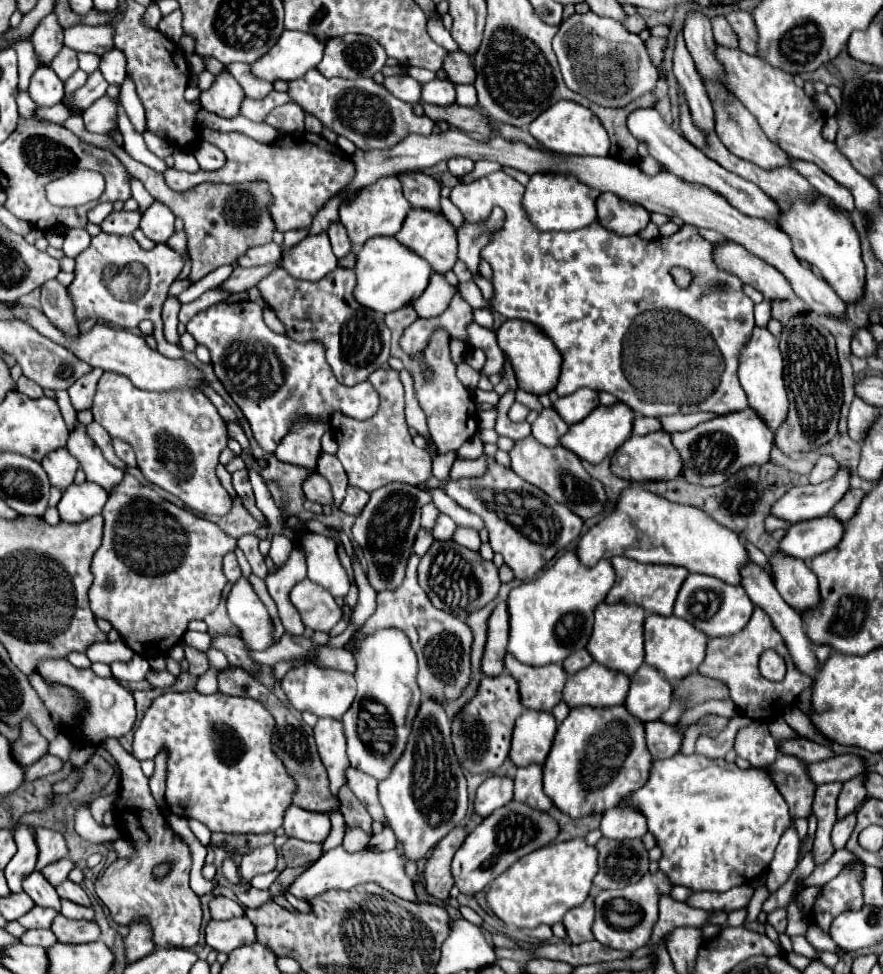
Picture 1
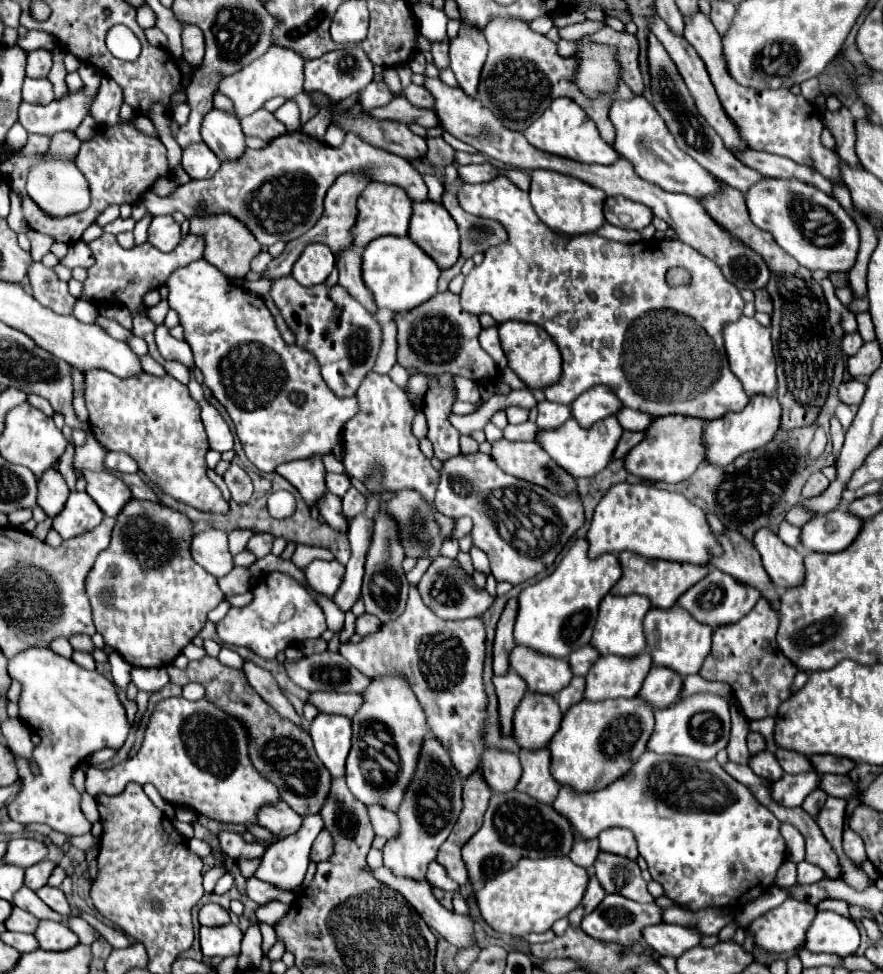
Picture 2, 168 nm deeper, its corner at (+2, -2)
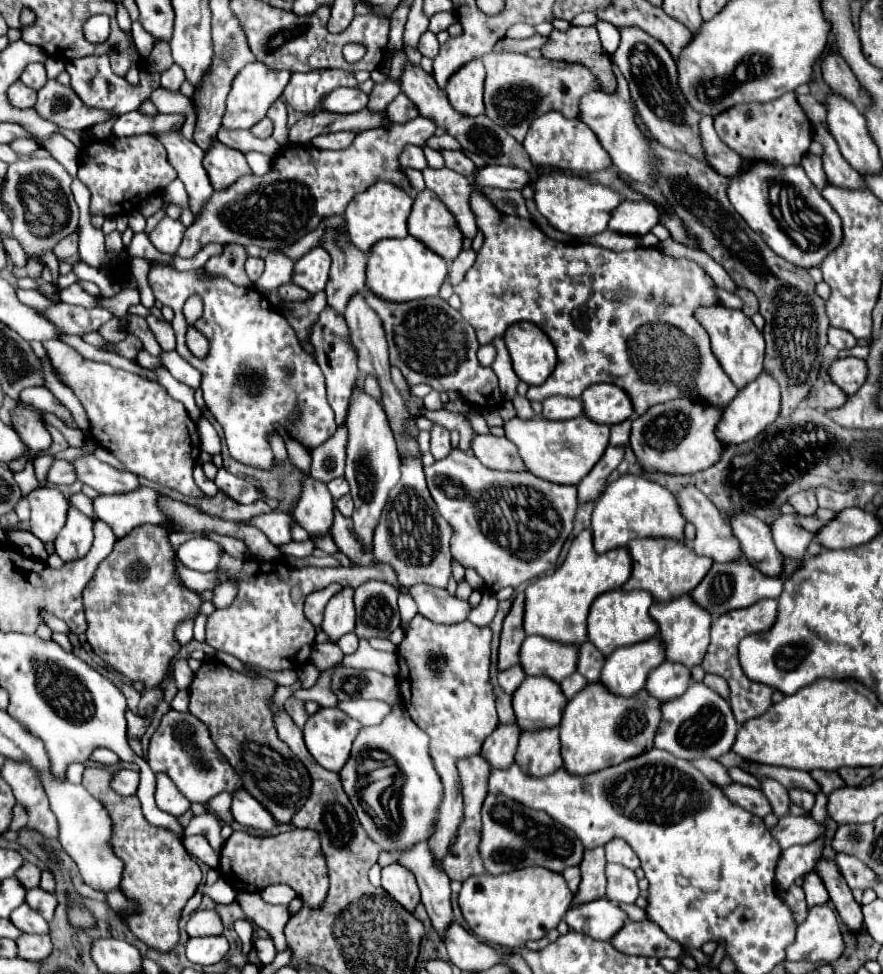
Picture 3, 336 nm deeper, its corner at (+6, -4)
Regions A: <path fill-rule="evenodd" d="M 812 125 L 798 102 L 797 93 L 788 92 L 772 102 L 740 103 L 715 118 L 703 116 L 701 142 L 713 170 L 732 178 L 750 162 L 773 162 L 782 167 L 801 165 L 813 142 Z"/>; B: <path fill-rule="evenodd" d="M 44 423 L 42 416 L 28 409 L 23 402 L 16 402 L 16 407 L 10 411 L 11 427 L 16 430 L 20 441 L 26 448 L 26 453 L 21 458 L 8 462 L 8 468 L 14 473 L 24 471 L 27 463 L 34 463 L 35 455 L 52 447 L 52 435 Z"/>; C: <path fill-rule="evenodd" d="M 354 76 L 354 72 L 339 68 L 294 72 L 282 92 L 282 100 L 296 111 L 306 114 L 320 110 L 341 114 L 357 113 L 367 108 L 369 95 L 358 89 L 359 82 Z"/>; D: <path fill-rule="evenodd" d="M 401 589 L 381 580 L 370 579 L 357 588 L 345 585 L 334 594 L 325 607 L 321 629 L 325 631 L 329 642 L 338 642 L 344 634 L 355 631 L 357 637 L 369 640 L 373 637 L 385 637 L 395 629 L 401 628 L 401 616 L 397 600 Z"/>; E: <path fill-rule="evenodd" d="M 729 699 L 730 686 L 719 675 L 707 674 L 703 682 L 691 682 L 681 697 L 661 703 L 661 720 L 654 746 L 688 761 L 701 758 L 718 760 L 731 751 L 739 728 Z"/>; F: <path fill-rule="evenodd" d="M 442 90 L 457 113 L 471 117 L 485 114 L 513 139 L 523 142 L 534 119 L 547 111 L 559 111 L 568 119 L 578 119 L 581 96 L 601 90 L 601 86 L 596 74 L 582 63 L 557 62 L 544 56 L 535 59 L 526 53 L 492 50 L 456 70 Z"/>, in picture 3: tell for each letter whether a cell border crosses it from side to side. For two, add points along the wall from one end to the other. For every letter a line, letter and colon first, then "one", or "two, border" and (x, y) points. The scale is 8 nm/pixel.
A: two, border (713, 118), (712, 123), (719, 138), (750, 161)
B: one
C: two, border (357, 88), (352, 86), (336, 87), (320, 101), (322, 109)
D: two, border (355, 588), (352, 595), (352, 605), (355, 610), (355, 630)
E: two, border (703, 681), (715, 690), (728, 700)
F: two, border (482, 58), (481, 61), (484, 68), (482, 102), (485, 113)

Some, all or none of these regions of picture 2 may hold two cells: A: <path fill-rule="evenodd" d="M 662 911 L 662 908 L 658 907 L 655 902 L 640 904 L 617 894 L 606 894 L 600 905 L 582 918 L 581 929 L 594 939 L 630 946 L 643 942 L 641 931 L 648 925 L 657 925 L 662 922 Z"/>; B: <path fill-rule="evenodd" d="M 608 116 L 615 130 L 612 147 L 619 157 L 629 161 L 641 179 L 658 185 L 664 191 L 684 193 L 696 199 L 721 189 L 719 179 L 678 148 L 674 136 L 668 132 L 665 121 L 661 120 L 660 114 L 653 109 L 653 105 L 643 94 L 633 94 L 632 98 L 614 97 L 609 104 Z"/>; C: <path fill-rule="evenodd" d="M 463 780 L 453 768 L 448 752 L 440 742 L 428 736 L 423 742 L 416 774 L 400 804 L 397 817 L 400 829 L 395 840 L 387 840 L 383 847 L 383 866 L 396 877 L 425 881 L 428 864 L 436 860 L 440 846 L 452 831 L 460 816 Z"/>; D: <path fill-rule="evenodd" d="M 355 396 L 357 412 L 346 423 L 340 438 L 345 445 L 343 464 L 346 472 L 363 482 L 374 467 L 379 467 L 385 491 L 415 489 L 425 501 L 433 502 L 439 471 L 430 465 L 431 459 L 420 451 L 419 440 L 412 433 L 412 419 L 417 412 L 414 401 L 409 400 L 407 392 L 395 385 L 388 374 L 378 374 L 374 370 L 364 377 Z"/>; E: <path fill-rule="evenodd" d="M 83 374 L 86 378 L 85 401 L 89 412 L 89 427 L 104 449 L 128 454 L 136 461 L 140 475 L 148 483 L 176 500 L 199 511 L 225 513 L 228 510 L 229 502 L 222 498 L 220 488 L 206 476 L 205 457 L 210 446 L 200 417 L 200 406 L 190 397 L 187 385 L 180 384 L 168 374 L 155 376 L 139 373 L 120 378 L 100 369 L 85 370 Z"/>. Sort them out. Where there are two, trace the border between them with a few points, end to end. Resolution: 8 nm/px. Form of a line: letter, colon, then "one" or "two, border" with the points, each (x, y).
A: one
B: one
C: one
D: one
E: one

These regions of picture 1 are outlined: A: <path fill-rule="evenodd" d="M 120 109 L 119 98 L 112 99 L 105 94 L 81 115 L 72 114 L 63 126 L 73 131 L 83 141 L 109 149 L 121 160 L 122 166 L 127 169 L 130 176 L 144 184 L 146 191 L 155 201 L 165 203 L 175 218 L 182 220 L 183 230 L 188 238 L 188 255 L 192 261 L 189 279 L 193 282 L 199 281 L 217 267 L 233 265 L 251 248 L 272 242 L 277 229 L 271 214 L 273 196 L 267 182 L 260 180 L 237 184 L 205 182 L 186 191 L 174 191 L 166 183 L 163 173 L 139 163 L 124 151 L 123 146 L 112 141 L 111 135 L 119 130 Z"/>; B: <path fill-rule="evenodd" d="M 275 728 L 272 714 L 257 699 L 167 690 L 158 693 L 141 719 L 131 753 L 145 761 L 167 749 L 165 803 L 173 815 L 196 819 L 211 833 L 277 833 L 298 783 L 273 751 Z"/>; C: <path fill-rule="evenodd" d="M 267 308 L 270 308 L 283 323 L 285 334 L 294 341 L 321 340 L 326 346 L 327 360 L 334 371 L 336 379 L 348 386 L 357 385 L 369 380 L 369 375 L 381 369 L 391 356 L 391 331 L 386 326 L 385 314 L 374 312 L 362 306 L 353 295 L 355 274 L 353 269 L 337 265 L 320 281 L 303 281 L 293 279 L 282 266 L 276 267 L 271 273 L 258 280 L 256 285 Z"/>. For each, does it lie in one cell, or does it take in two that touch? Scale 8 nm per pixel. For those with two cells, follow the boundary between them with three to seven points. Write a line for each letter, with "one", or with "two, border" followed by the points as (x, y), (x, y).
A: two, border (81, 115), (81, 119), (89, 130), (96, 133), (104, 131), (110, 136)
B: one
C: one

